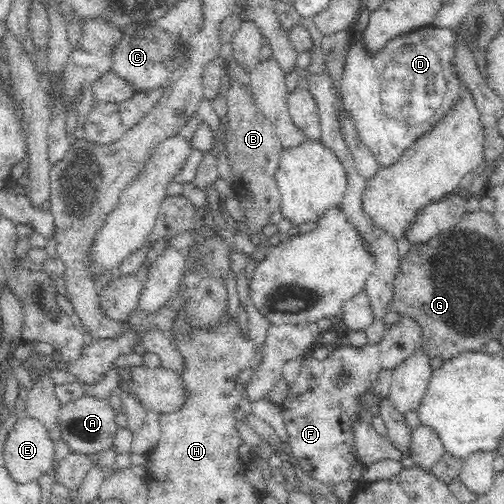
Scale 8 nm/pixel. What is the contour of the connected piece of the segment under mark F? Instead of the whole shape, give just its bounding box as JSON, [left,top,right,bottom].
[280,315,423,488]

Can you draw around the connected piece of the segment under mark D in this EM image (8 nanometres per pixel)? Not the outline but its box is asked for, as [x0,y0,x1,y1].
[339,24,457,167]

